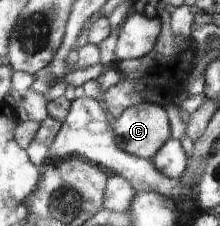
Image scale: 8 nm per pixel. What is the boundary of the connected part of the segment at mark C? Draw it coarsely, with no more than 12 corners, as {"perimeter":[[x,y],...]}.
{"perimeter":[[149,100],[112,127],[119,147],[145,159],[170,138],[168,112]]}

